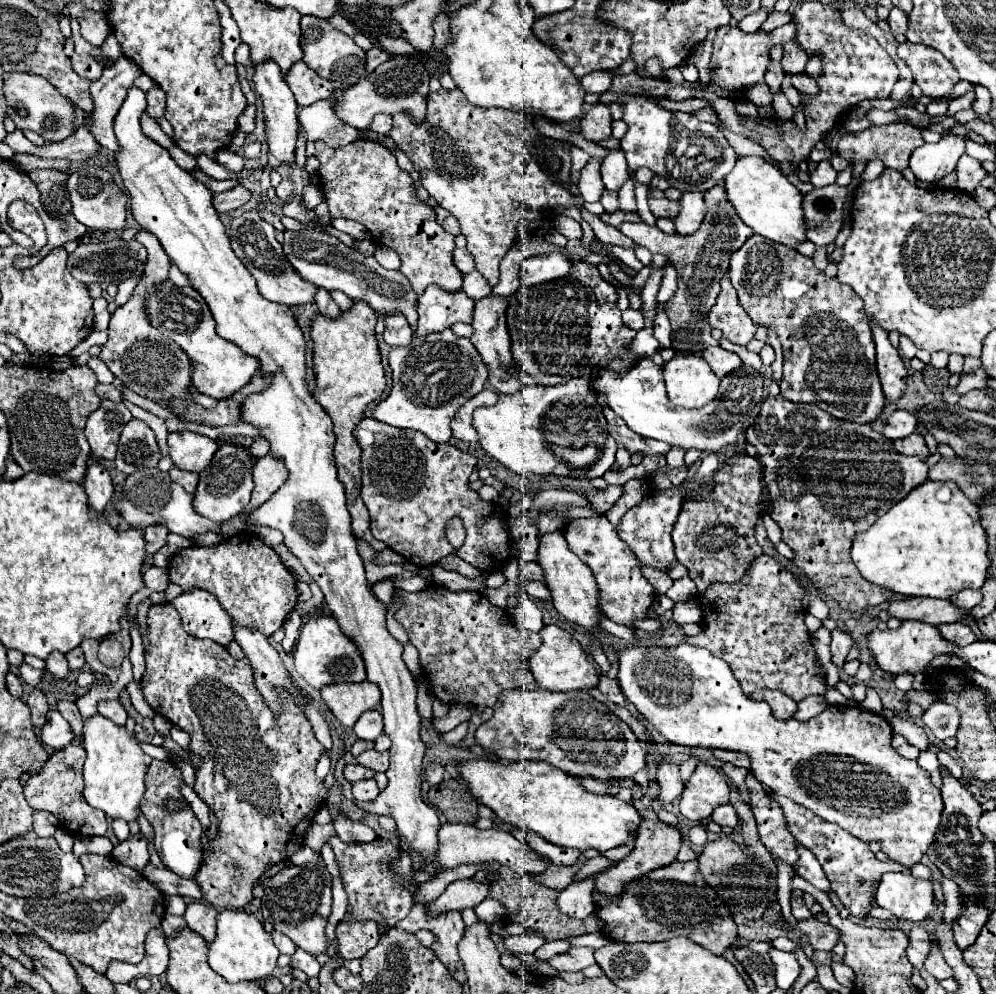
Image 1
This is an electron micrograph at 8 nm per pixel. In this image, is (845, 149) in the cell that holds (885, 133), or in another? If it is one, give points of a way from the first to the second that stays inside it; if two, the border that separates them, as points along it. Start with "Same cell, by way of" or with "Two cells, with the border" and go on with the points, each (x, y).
Same cell, by way of (866, 144)

